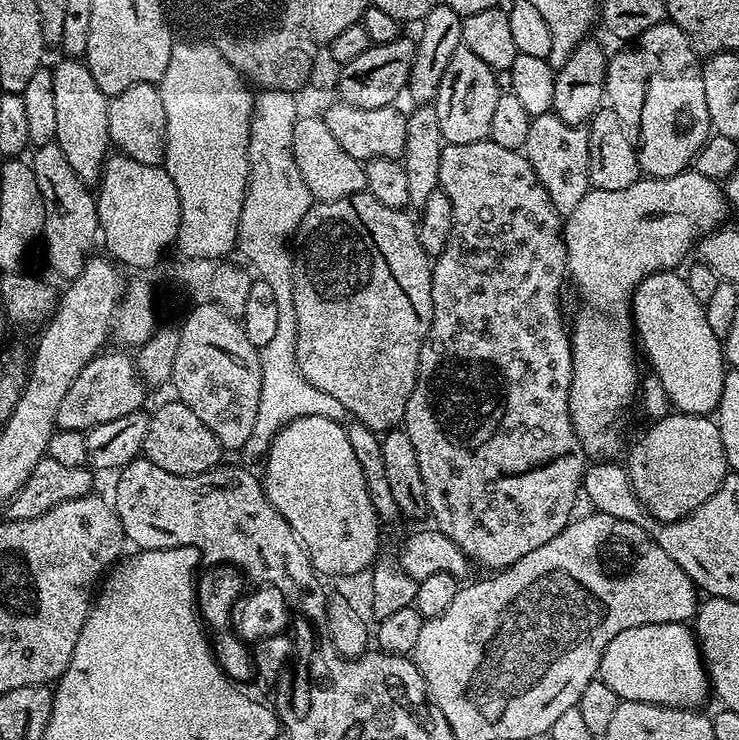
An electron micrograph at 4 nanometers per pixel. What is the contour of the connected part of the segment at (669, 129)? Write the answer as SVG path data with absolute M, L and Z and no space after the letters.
M671 22L650 26L646 34L621 48L608 62L606 104L622 118L624 128L634 130L641 173L655 178L689 171L713 131L702 87L701 57L683 30Z

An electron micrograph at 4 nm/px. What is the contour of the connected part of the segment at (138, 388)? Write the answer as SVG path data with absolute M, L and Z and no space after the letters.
M116 350L120 352L101 351L87 366L74 378L70 390L66 390L66 398L62 398L62 406L58 409L58 418L56 426L59 430L78 430L82 433L88 433L94 426L102 426L102 422L110 422L113 418L122 418L122 414L134 414L141 411L144 405L144 392L146 385L140 379L140 374L131 355L127 356L127 351Z

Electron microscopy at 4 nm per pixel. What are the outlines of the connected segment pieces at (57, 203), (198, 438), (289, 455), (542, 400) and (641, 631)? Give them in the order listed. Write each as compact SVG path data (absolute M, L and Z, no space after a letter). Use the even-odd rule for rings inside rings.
M54 142L36 148L31 153L30 163L34 178L38 178L38 190L44 203L42 252L44 248L49 266L64 282L71 282L78 278L78 274L82 274L86 262L93 255L92 247L98 244L100 220L96 216L95 195L84 181L78 178L78 174L74 174L66 154L62 154L62 150Z
M172 398L148 418L146 442L142 449L143 459L154 462L154 466L162 466L162 470L170 470L170 474L193 476L217 467L221 463L222 449L218 438L210 434L210 429L190 410L190 406Z
M321 416L298 418L294 422L285 424L284 428L277 433L272 445L269 446L266 459L263 463L265 463L264 476L262 472L264 493L268 495L268 501L272 503L274 510L278 510L278 514L282 514L282 518L286 518L290 530L294 530L294 534L300 540L300 545L306 550L310 562L316 567L317 573L324 578L327 578L327 576L356 576L359 572L367 573L378 559L376 551L380 548L380 529L382 529L382 523L375 514L374 506L371 505L370 494L367 493L366 488L366 478L362 478L362 466L358 466L358 457L355 456L354 450L350 446L347 427L339 420L331 420Z
M492 139L445 144L442 162L438 162L439 191L450 198L454 210L454 226L450 230L450 242L446 250L435 257L432 264L432 321L428 336L420 351L418 378L414 382L414 394L406 402L403 431L414 442L414 454L418 458L418 470L422 474L422 486L426 486L426 502L435 527L450 538L467 554L473 565L481 564L484 570L509 568L518 558L526 558L530 550L538 550L550 538L554 538L573 519L576 508L576 492L581 491L586 457L584 447L570 418L570 386L572 385L572 342L560 317L560 287L566 281L568 251L564 241L562 217L554 210L550 194L538 182L534 166L524 157L523 151L506 150Z
M687 623L651 624L622 630L622 634L616 635L602 654L598 679L606 682L606 686L618 694L620 701L661 704L663 708L699 709L700 703L710 696L708 670L704 667L704 657L700 655L700 643L696 640L695 631Z

